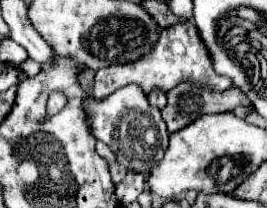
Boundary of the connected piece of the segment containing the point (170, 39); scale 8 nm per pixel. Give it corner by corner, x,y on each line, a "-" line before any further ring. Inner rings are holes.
181,21
173,27
163,29
153,53
145,55
143,59
139,59
135,63
113,65
113,67
105,67
105,69
97,71
91,95
95,95
95,99
105,99
115,89
125,87
129,83
137,83
147,93
155,91
155,89
167,93
169,89
173,89
173,87
177,87
179,83
185,83
185,81
197,83
201,87
209,87
213,91
225,91
233,85
233,83
229,83
229,79
219,77
213,71
213,63
209,59
209,49
205,47
205,43
201,43
201,39
197,35
197,27
193,27
193,21

